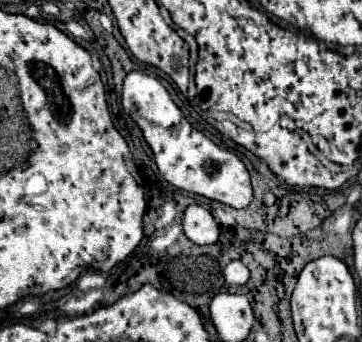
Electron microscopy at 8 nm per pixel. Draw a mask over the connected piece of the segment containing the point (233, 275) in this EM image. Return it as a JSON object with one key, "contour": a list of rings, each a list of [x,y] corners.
{"contour":[[[231,261],[223,269],[223,275],[229,285],[245,285],[249,281],[249,269],[241,261]]]}

